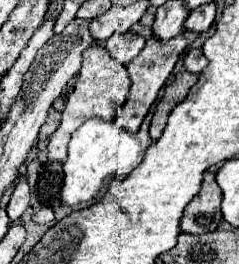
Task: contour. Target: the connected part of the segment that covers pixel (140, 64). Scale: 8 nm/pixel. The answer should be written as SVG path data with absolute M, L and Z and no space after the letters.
M183 31L181 35L177 35L177 37L171 39L171 41L157 41L157 39L153 39L153 37L147 39L145 49L127 65L127 71L129 71L129 75L131 75L131 83L133 83L133 85L131 85L131 91L129 91L127 101L123 103L123 107L119 109L117 119L115 119L115 125L117 125L119 129L125 129L125 131L129 131L129 133L137 133L137 131L139 131L141 121L145 119L145 115L149 113L149 107L151 107L153 101L157 99L159 89L163 87L163 83L165 83L167 77L171 75L171 71L173 71L173 67L175 67L175 63L177 63L177 59L179 59L179 55L181 55L195 39L197 39L197 35L195 35L193 31Z

